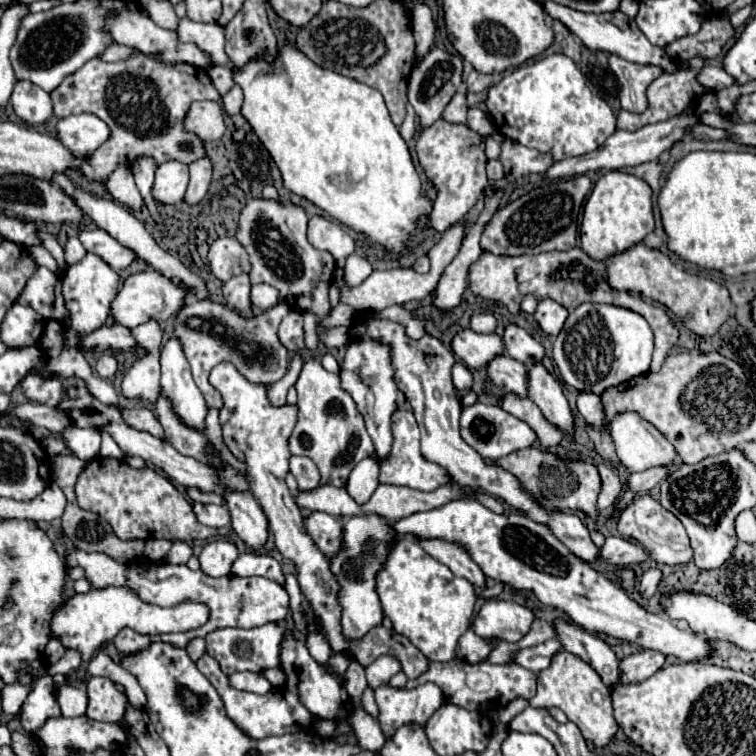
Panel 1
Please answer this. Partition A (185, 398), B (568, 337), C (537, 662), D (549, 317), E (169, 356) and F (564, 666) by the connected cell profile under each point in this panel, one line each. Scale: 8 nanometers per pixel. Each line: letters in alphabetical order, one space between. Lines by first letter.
A E
B
C
D
F

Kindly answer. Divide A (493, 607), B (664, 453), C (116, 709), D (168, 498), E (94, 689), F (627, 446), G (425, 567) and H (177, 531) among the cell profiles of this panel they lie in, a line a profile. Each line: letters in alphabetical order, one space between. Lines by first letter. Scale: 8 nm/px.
A
B F
C E
D H
G

